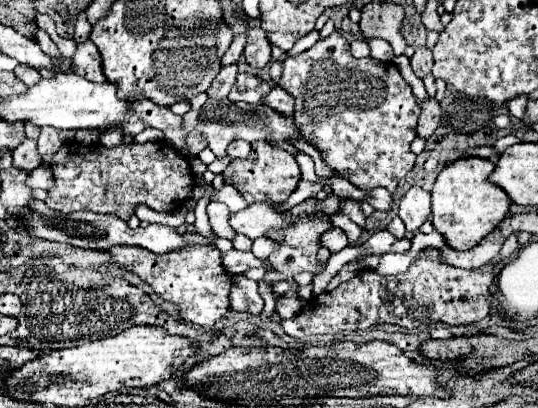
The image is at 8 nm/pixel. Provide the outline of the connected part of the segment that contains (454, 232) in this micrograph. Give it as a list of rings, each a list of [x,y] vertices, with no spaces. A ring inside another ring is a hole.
[[[460,158],[448,164],[446,168],[442,168],[442,172],[438,174],[432,188],[432,224],[444,236],[450,248],[454,250],[474,248],[486,234],[490,234],[506,218],[510,208],[510,198],[502,188],[488,182],[488,176],[492,174],[492,170],[494,170],[494,164],[486,158]]]

